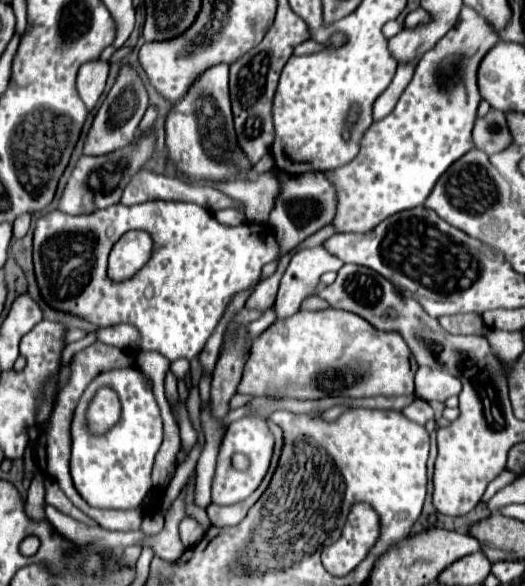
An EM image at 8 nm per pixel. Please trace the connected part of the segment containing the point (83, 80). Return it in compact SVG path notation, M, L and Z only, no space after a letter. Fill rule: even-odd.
M87 62L79 68L77 92L79 92L79 98L85 102L87 110L93 110L99 96L103 94L107 74L109 74L107 62Z

